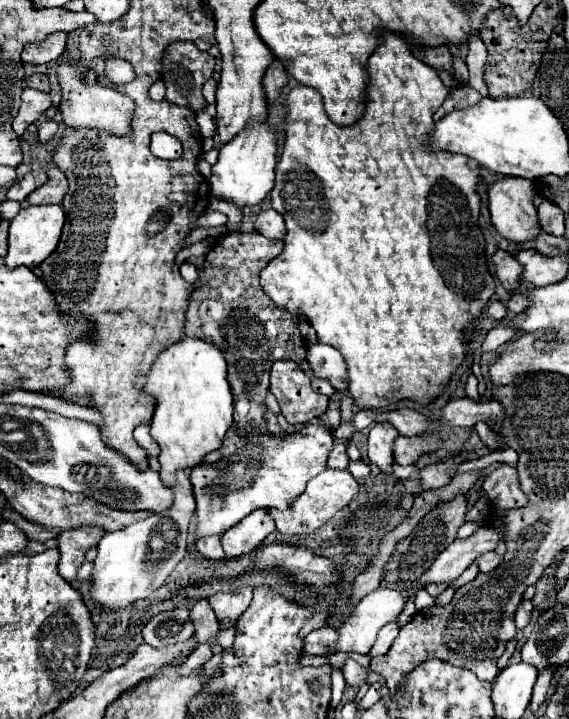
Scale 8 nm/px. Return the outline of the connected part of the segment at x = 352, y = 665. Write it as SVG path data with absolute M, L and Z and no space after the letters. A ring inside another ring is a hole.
M351 658L343 666L343 676L351 688L361 688L363 684L367 684L367 668L363 668L359 662Z

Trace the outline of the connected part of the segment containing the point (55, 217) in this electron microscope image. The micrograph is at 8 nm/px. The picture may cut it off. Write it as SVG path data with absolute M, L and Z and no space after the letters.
M59 204L21 208L21 212L15 216L15 220L9 226L9 252L5 256L5 266L7 268L17 268L17 266L35 268L35 266L39 266L47 256L53 254L53 250L59 242L63 224L65 224L65 214Z

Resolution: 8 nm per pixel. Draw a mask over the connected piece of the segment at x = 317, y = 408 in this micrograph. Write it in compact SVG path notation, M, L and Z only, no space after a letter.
M277 360L271 366L271 392L277 398L281 412L289 424L299 424L299 422L307 424L319 418L327 410L327 404L329 404L329 398L325 398L323 394L317 394L311 388L309 376L299 368L297 362L291 362L291 360Z

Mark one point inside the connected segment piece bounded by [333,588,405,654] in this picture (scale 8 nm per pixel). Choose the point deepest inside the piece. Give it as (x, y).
(358, 634)

